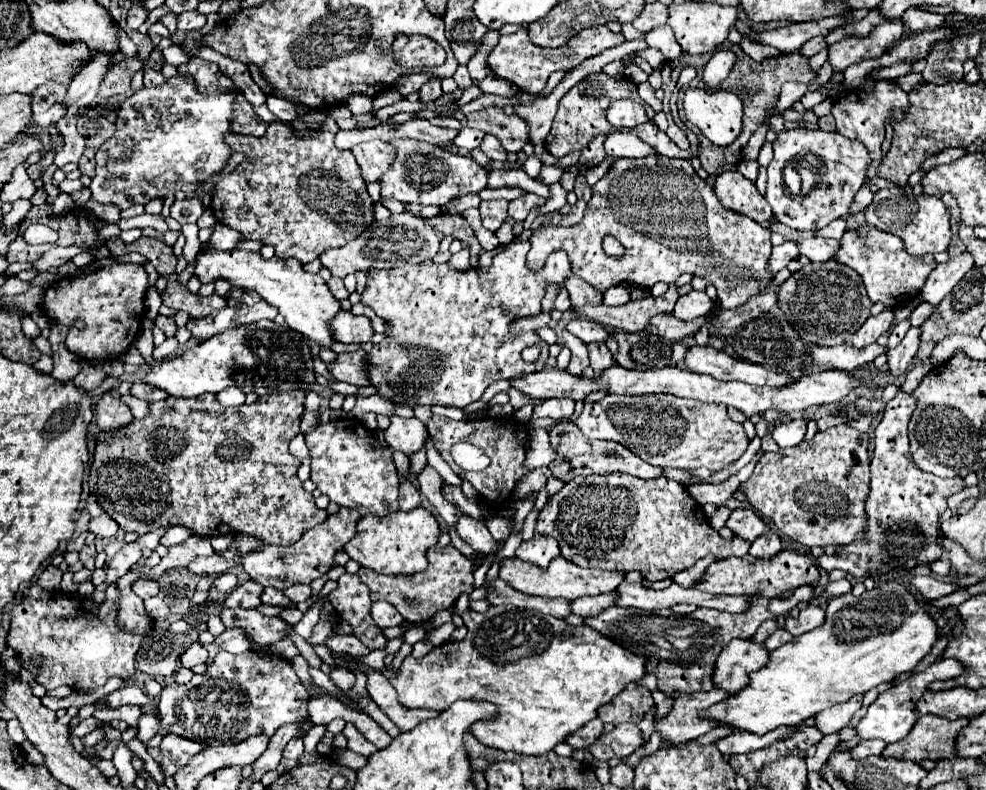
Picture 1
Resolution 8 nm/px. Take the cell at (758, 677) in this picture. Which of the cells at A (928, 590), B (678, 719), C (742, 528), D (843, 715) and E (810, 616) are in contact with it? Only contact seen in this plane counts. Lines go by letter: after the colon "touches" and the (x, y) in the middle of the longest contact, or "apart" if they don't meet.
A: touches (916, 591)
B: touches (709, 707)
C: apart
D: touches (838, 704)
E: touches (815, 627)

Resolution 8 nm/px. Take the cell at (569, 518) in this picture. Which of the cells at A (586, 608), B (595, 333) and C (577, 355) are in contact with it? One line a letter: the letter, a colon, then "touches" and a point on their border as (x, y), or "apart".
A: apart
B: apart
C: apart

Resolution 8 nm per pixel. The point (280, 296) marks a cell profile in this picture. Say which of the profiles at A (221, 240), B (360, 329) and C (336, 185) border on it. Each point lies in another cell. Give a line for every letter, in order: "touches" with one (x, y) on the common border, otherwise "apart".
A: touches (219, 247)
B: touches (329, 326)
C: touches (289, 257)

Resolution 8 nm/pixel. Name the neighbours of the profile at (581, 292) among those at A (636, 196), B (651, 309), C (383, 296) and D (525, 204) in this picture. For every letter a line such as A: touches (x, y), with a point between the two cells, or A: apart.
A: touches (587, 282)
B: touches (586, 304)
C: touches (566, 278)
D: apart

